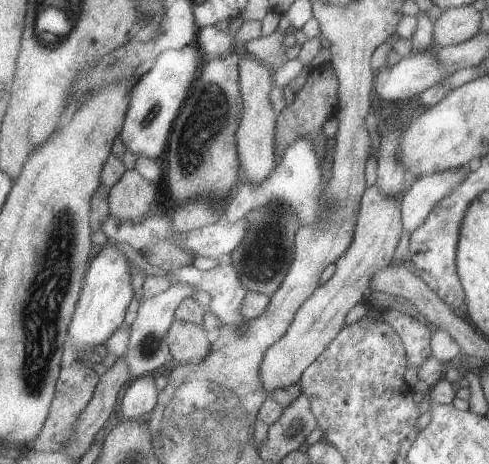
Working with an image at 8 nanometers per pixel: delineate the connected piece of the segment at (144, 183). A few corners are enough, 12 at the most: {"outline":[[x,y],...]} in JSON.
{"outline":[[125,170],[110,187],[110,213],[140,221],[158,186]]}

